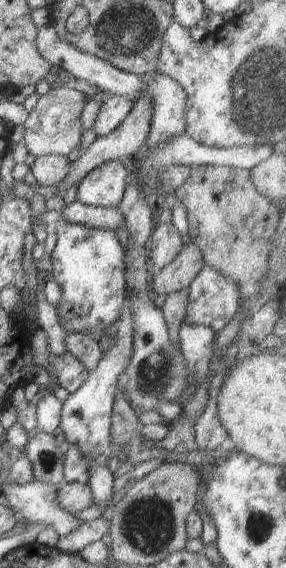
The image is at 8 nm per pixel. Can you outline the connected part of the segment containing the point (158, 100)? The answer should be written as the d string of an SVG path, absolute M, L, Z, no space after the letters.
M157 72L155 80L146 85L145 93L153 100L153 120L146 148L155 150L161 142L169 142L175 136L185 134L187 130L187 94L167 74Z

